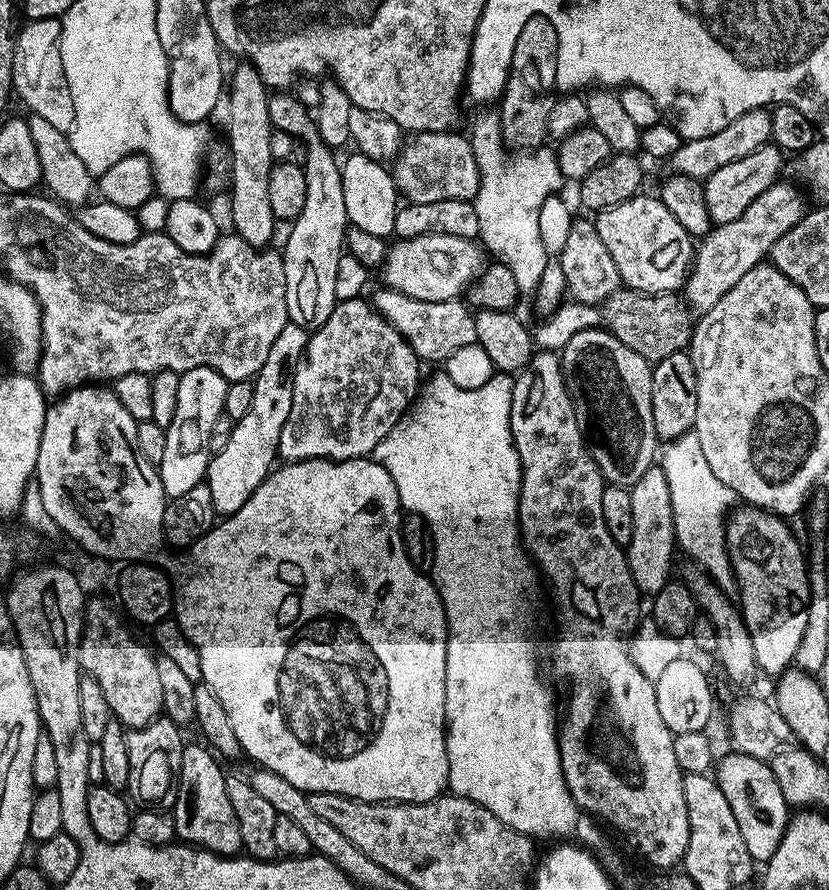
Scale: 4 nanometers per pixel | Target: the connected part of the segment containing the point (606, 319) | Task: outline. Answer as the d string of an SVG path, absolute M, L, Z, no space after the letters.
M622 286L614 294L610 294L599 305L600 318L603 327L622 346L630 346L634 354L642 354L649 362L655 362L662 358L670 358L670 354L678 354L685 351L692 343L692 329L694 327L694 316L687 303L675 292L639 292L633 288Z

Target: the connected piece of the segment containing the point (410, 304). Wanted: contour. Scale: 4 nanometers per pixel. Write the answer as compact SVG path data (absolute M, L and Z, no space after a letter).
M380 286L380 289L370 296L370 303L377 312L382 314L382 318L386 318L386 322L390 322L398 330L398 334L402 334L402 338L406 338L406 342L421 361L444 362L462 346L476 343L474 312L463 299L424 302L418 298L410 298L393 288Z

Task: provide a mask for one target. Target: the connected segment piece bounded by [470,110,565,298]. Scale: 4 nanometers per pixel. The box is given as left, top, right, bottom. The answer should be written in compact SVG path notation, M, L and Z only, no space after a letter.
M496 110L482 113L473 122L470 139L480 175L478 194L472 201L474 210L478 210L479 243L489 253L494 252L499 263L505 264L510 274L514 274L520 296L531 297L550 259L550 253L544 249L542 242L538 214L542 210L542 202L557 191L559 184L565 183L555 151L524 150L513 154L504 147L500 114Z

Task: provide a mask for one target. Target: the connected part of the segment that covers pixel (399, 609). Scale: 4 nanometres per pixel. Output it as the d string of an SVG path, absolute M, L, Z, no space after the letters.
M361 458L358 460L294 460L281 463L273 467L268 477L246 498L246 506L238 510L232 516L223 517L205 536L195 540L192 547L183 553L184 561L180 569L174 575L174 619L186 634L186 638L198 650L198 658L202 662L202 680L214 690L218 702L222 702L222 710L226 710L226 718L230 718L230 726L238 737L240 751L246 757L256 760L259 767L266 770L274 770L274 774L282 774L286 782L298 786L298 790L307 792L329 792L330 794L342 794L355 800L374 800L377 802L407 802L421 804L427 800L433 800L435 796L445 795L448 788L448 755L446 754L446 738L444 737L446 725L446 642L448 641L448 619L444 613L444 603L435 583L425 573L416 571L415 566L404 549L400 522L402 509L398 490L394 486L394 478L386 474L386 470L377 460Z

